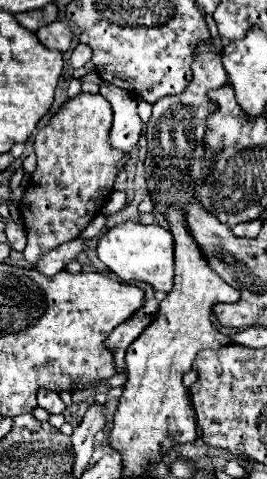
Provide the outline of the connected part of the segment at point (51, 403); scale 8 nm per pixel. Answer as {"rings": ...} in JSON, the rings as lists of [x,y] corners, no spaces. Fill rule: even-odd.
{"rings":[[[41,388],[37,392],[37,404],[41,408],[45,408],[49,414],[63,414],[63,410],[65,410],[65,404],[63,404],[61,396],[57,392],[45,390],[45,388]]]}

